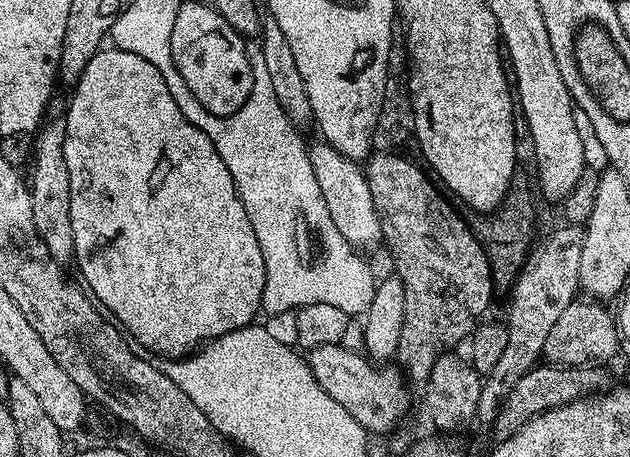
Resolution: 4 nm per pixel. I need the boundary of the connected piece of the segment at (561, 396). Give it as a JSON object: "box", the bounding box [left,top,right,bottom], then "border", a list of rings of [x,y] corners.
{"box":[492,363,608,441],"border":[[[549,363],[535,365],[526,372],[524,379],[517,381],[516,387],[512,387],[508,399],[504,399],[492,426],[495,438],[498,441],[508,439],[516,435],[516,431],[520,431],[520,427],[524,427],[524,423],[528,423],[536,415],[573,401],[581,401],[583,397],[605,390],[608,382],[602,372],[598,367],[559,367]]]}

